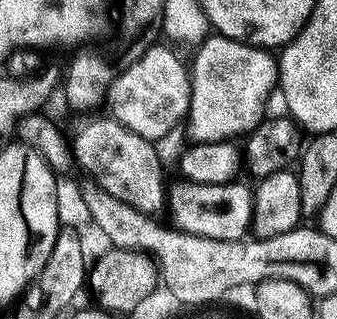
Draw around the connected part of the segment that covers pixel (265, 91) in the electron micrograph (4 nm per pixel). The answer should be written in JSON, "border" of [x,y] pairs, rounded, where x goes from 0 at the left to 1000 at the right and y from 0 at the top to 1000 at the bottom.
{"border":[[[647,107],[617,110],[599,138],[576,154],[579,191],[564,191],[567,329],[555,348],[549,404],[582,451],[682,442],[685,426],[730,429],[786,373],[792,310],[819,285],[828,257],[828,191],[795,154],[763,150],[754,138],[718,138]]]}

